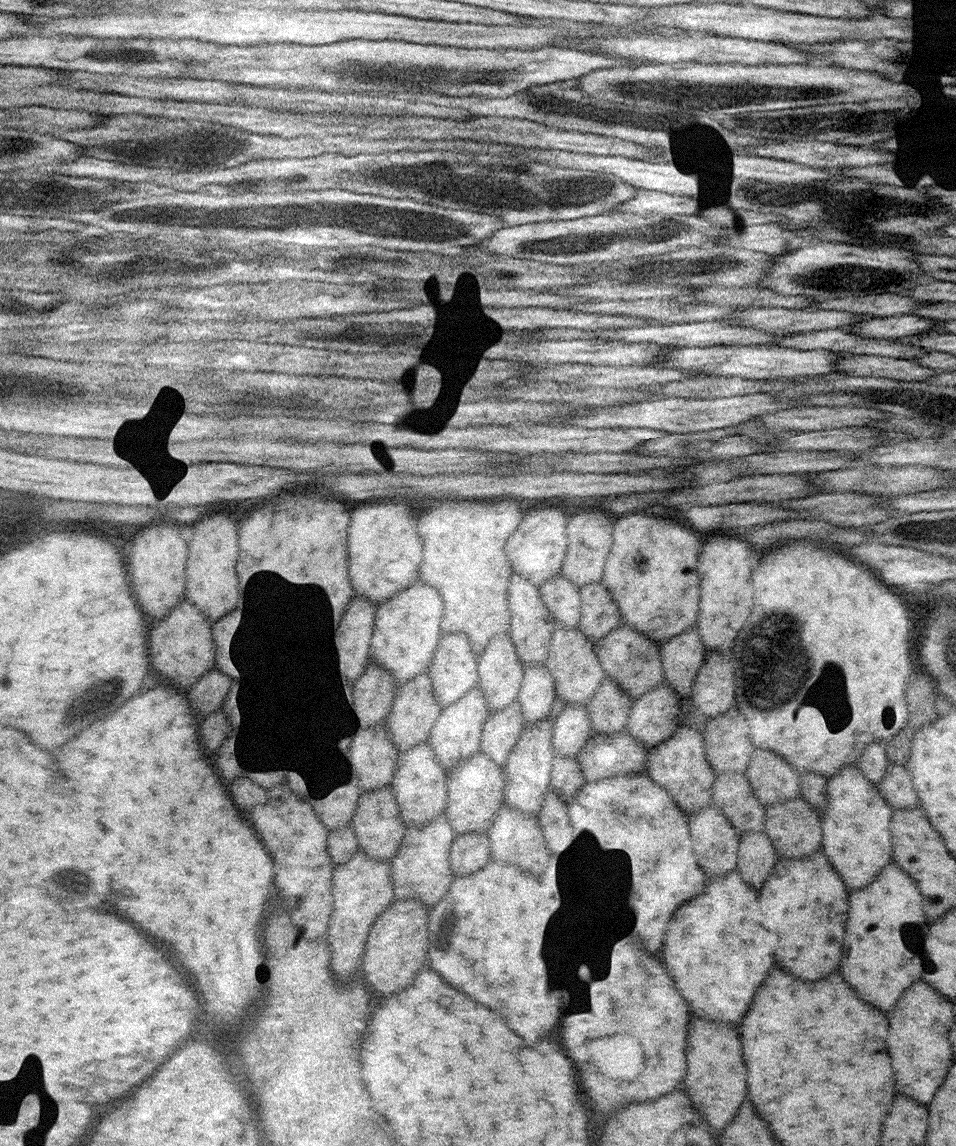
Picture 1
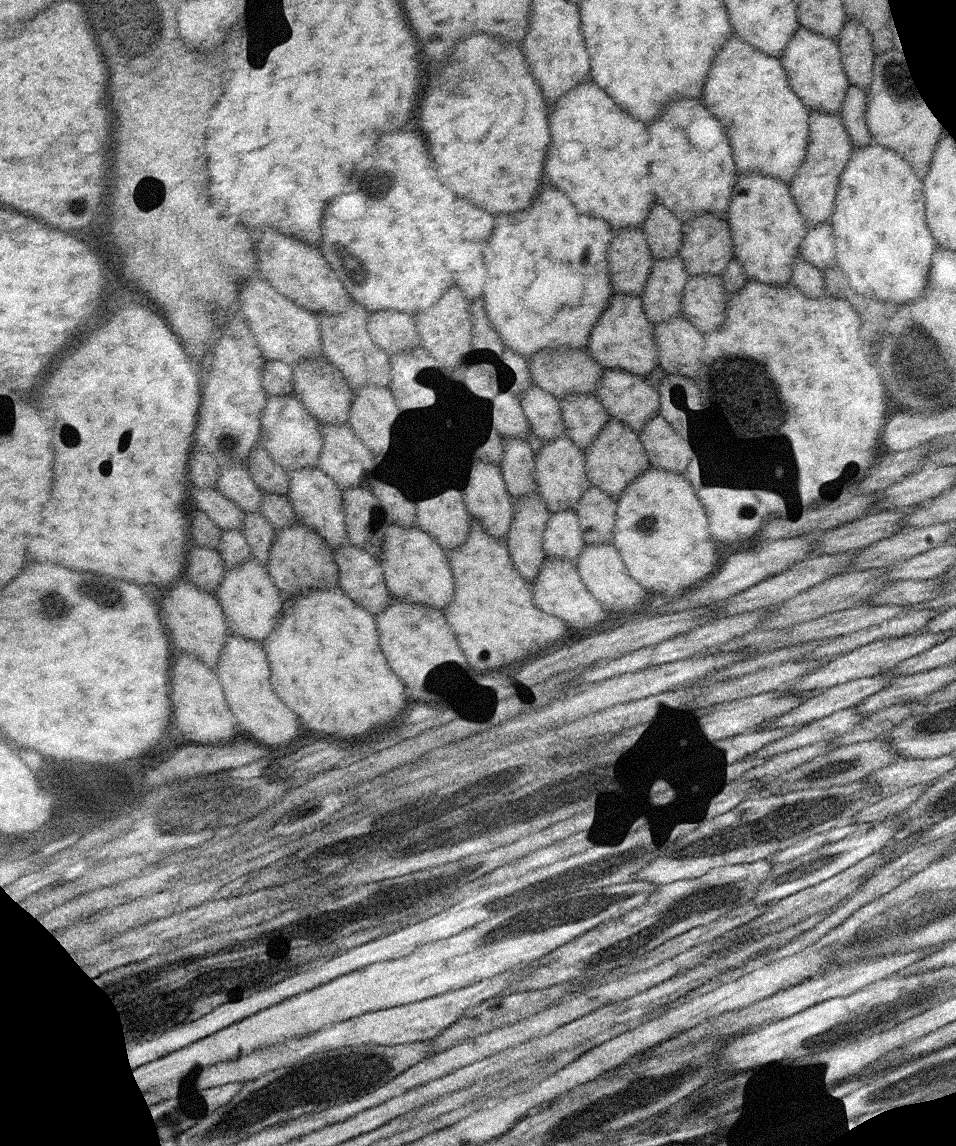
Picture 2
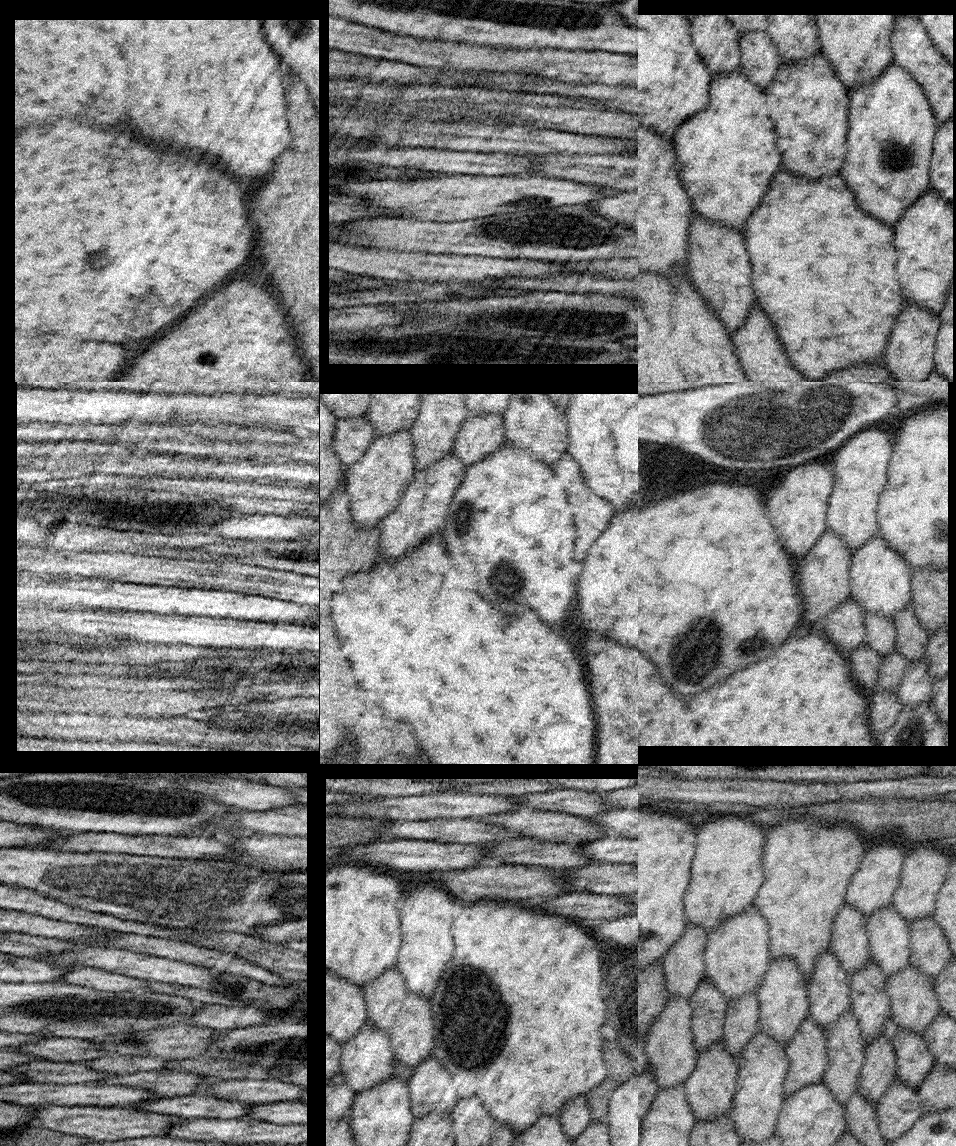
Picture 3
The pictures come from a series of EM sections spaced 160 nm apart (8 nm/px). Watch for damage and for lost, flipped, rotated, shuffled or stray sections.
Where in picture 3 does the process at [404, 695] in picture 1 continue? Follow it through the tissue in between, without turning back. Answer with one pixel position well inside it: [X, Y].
[741, 1017]

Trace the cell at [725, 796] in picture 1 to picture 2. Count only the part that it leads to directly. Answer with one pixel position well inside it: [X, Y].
[661, 299]

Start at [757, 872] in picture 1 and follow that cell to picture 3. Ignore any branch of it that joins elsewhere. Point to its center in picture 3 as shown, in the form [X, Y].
[759, 59]

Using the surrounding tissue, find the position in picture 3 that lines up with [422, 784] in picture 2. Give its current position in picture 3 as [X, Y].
[673, 776]

